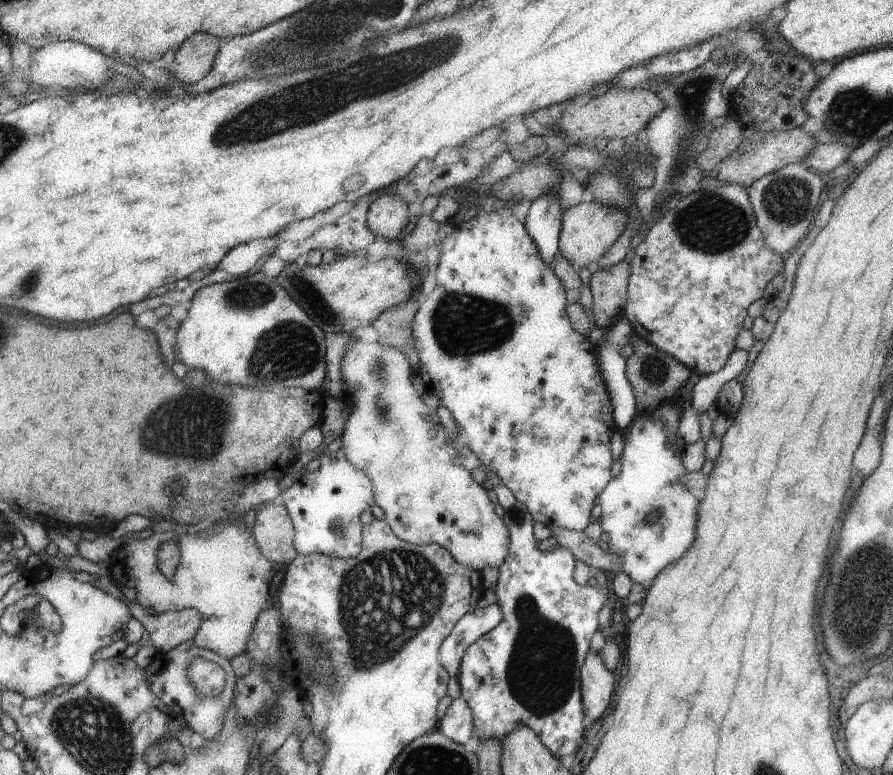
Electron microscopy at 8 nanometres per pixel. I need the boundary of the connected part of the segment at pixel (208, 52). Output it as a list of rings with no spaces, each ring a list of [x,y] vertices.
[[[199,32],[185,39],[173,55],[175,78],[182,79],[183,86],[203,79],[204,75],[212,68],[215,56],[219,52],[220,44],[224,40]]]

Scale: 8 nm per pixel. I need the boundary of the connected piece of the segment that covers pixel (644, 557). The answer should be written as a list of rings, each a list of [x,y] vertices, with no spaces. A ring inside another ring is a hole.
[[[633,418],[632,422],[623,430],[623,448],[620,455],[619,474],[610,480],[603,491],[597,495],[597,502],[602,513],[600,527],[608,534],[608,550],[612,555],[618,555],[621,572],[627,574],[631,582],[637,582],[647,590],[652,586],[653,579],[660,570],[672,560],[685,554],[695,538],[695,512],[701,500],[701,493],[688,489],[680,478],[687,472],[683,463],[681,449],[677,450],[668,441],[667,429],[657,419]],[[653,511],[660,511],[659,520],[649,524],[649,516]]]

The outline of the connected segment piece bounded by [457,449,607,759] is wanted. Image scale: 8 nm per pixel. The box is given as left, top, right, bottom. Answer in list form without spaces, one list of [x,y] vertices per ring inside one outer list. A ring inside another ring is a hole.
[[[466,449],[462,452],[461,464],[469,471],[481,467],[487,478],[487,486],[497,496],[497,502],[503,508],[502,520],[508,528],[511,546],[508,556],[497,568],[495,584],[496,603],[500,606],[503,618],[491,631],[486,632],[472,642],[463,653],[458,668],[460,697],[472,709],[473,736],[481,741],[489,739],[503,740],[513,728],[526,725],[539,740],[558,759],[575,756],[579,746],[583,744],[583,701],[580,695],[580,668],[584,664],[584,656],[589,652],[591,634],[597,628],[597,612],[601,610],[603,600],[607,598],[607,590],[593,586],[577,586],[573,582],[573,558],[565,547],[541,552],[537,549],[537,540],[532,533],[534,520],[529,511],[521,504],[513,493],[499,480],[499,477],[485,468],[480,460]]]

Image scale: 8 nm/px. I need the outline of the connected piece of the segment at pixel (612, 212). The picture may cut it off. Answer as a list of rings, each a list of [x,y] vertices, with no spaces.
[[[594,200],[572,204],[562,212],[561,228],[559,231],[558,253],[578,268],[592,268],[608,248],[623,234],[627,227],[629,213],[624,209],[616,209],[608,205],[600,205]]]

